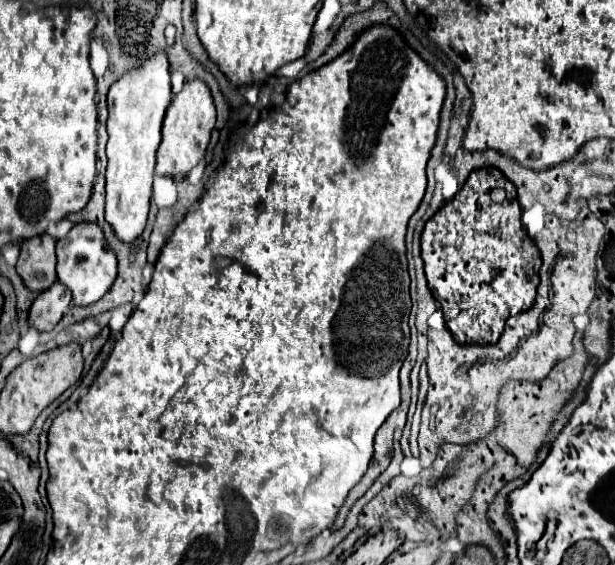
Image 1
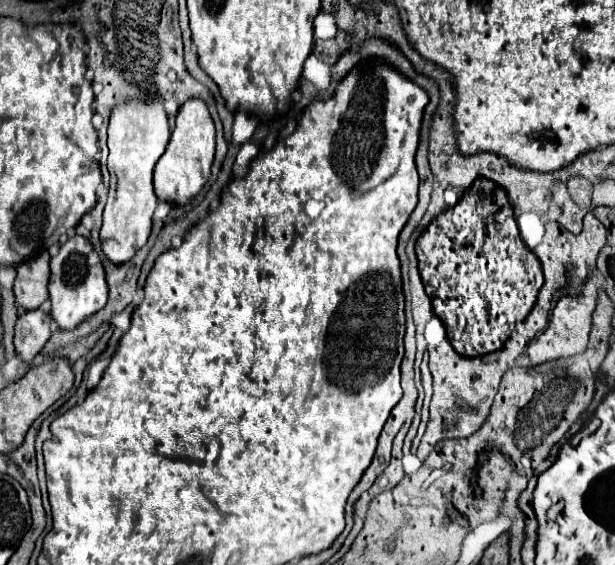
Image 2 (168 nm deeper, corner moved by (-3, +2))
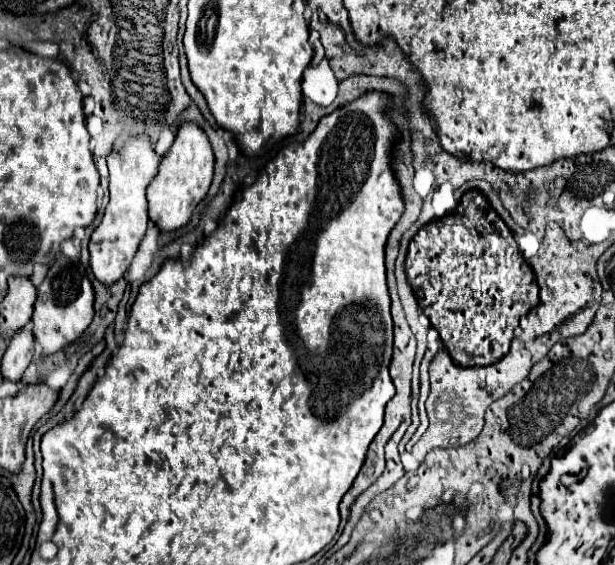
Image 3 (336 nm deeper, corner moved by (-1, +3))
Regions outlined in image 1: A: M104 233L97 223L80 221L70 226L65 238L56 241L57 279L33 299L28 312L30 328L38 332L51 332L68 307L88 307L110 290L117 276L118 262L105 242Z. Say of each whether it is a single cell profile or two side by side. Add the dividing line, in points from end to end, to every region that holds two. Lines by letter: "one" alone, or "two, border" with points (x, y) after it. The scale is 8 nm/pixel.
A: two, border (56, 281), (70, 292), (70, 306)

